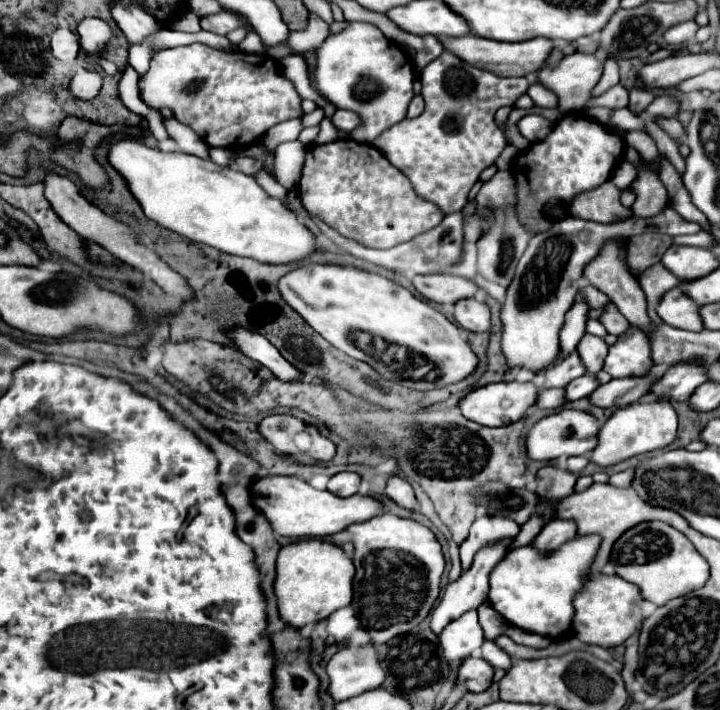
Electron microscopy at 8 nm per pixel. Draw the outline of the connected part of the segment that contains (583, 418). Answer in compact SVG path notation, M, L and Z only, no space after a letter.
M560 409L552 415L540 419L528 431L526 453L534 461L552 461L552 459L558 459L558 457L586 455L596 447L598 431L600 431L600 423L592 415L588 415L584 411L576 411L576 409Z

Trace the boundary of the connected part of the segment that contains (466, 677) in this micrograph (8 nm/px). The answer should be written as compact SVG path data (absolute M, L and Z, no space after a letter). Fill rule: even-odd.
M482 657L464 659L458 671L458 683L466 685L474 693L486 691L492 685L492 677L494 677L494 667Z

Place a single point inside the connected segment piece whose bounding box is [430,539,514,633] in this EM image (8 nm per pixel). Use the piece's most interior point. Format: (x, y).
(470, 590)

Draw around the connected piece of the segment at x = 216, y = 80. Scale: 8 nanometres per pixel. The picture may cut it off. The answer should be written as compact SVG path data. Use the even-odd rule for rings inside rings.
M202 43L164 49L152 59L150 71L138 81L138 87L146 105L154 109L162 107L172 109L174 117L180 123L188 125L192 131L196 131L200 139L210 147L226 147L242 151L244 147L254 145L258 137L262 137L276 123L304 115L302 97L298 95L294 83L290 83L290 79L286 79L278 71L274 59L270 59L268 55L248 55L238 49L226 53Z

